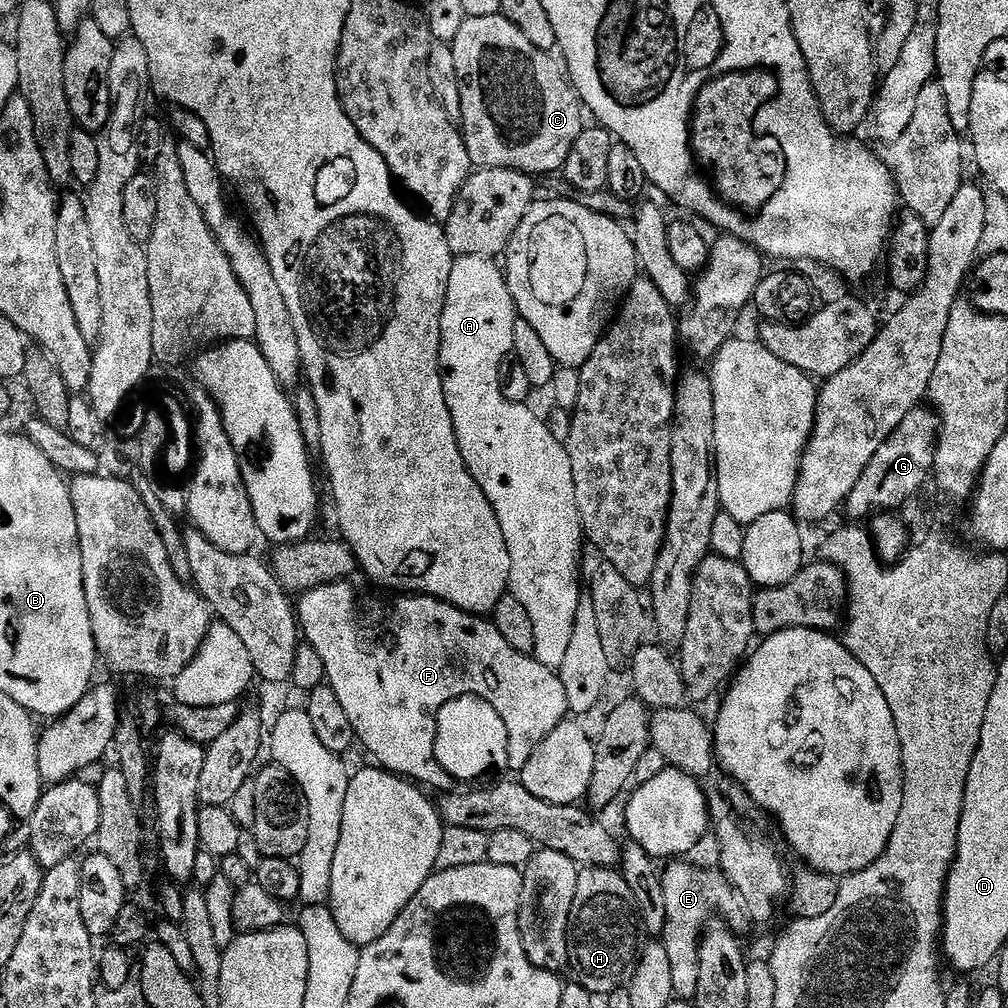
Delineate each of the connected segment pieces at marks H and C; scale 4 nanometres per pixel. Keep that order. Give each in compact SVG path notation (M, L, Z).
M615 867L580 868L568 934L568 968L573 972L574 980L594 997L606 998L611 992L632 983L639 966L640 939L646 936L646 929L640 919L638 902L634 902L630 886L626 886Z
M499 14L486 18L469 16L466 22L462 22L462 30L458 30L458 38L454 38L451 46L462 94L459 123L473 165L477 169L509 168L515 172L527 172L533 178L547 172L559 173L570 154L570 146L578 142L578 134L582 134L586 127L586 109L561 65L557 61L556 65L549 53L538 50L518 26Z

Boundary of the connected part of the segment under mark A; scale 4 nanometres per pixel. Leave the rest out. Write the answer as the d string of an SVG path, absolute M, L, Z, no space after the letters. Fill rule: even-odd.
M457 256L453 259L450 270L450 286L446 290L446 302L440 319L440 367L444 373L444 393L446 394L446 406L450 406L450 418L454 422L454 434L458 438L458 450L462 450L462 458L478 486L482 486L482 494L490 502L494 514L498 518L498 526L502 526L502 538L506 538L506 550L510 550L510 582L509 593L522 602L522 607L530 613L530 623L534 626L534 650L531 655L536 657L542 666L559 670L565 661L566 650L569 649L570 638L574 633L575 614L578 612L579 598L582 593L580 587L580 540L582 544L582 525L576 495L574 494L574 474L570 466L570 454L567 447L550 434L547 423L540 420L531 412L528 404L512 404L506 398L502 398L502 390L498 386L498 366L507 356L512 355L514 346L514 326L518 319L518 313L514 306L514 298L508 289L505 273L496 265L495 259L487 260L477 256Z

